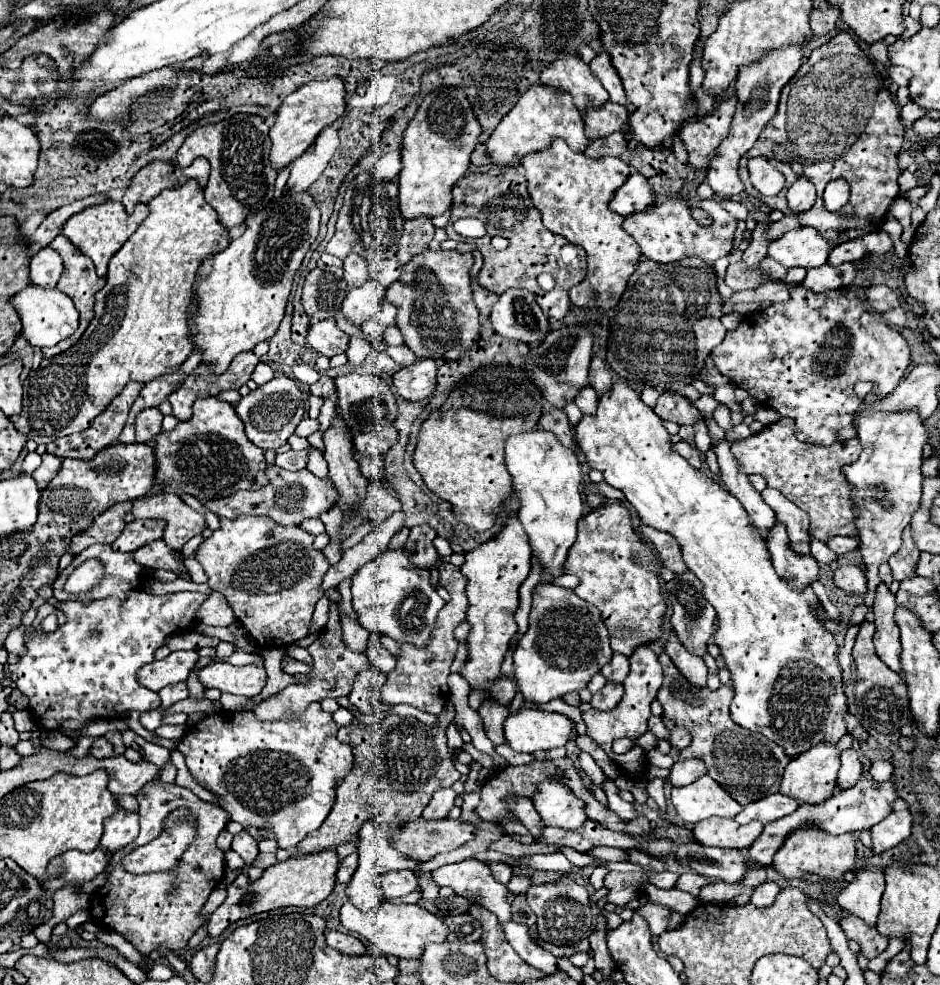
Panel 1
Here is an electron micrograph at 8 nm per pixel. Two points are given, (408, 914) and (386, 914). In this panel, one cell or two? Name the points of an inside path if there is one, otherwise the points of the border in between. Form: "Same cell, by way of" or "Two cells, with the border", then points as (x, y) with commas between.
Same cell, by way of (398, 922)

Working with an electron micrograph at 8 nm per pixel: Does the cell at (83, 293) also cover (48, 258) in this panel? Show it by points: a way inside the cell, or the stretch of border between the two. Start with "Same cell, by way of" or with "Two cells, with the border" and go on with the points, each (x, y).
Two cells, with the border (50, 246), (62, 256), (64, 264), (63, 273), (56, 288)

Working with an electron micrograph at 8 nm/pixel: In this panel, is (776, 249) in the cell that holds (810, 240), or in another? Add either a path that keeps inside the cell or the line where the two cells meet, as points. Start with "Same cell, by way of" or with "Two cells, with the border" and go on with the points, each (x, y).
Same cell, by way of (793, 242)

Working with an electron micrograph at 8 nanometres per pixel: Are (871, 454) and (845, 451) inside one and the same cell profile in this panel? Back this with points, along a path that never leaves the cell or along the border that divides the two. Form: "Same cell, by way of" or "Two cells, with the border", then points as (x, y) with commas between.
Two cells, with the border (857, 533), (855, 511), (853, 510), (851, 498), (853, 486), (845, 478), (843, 468), (857, 461), (860, 453)

